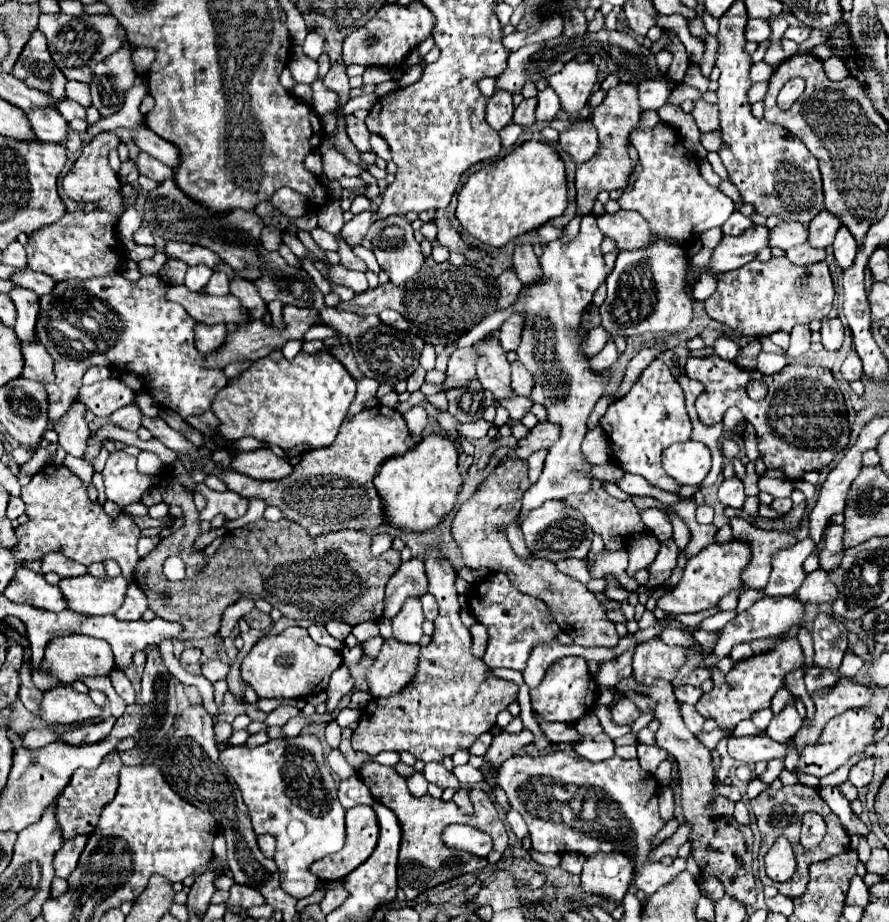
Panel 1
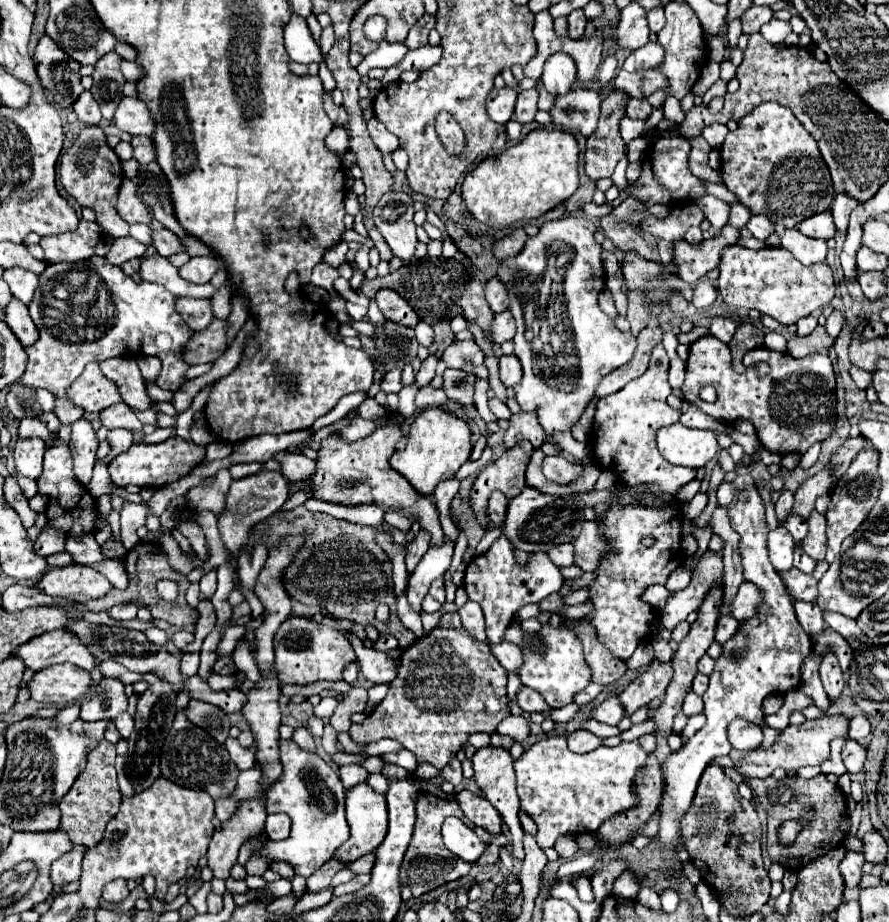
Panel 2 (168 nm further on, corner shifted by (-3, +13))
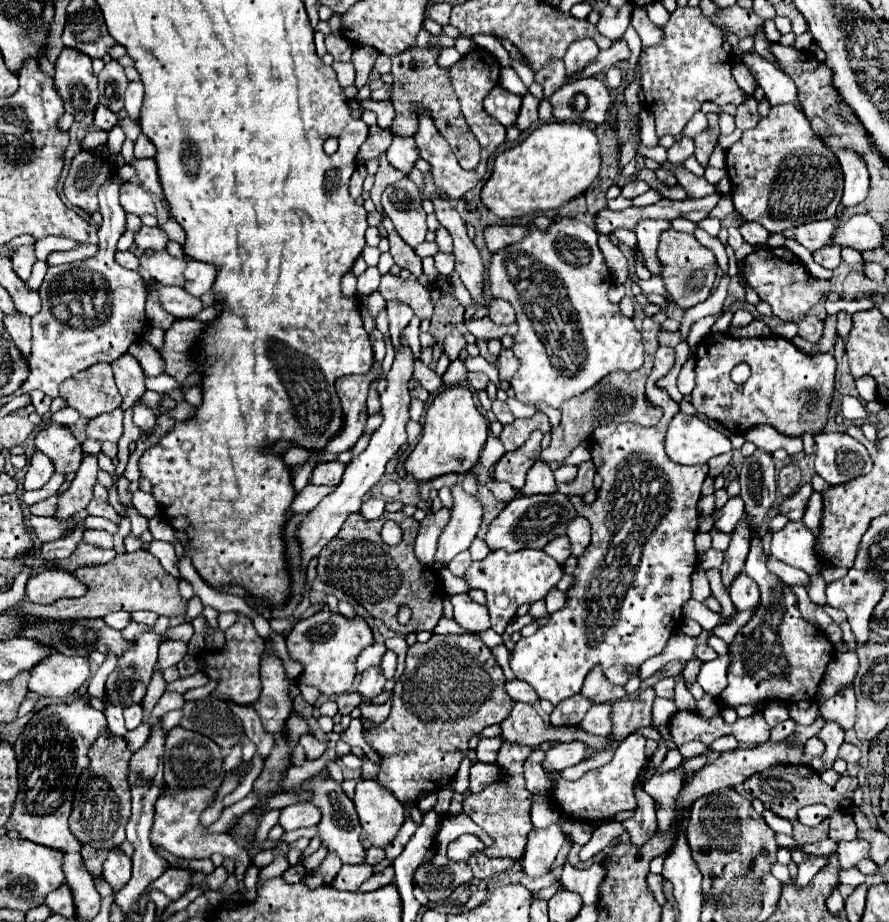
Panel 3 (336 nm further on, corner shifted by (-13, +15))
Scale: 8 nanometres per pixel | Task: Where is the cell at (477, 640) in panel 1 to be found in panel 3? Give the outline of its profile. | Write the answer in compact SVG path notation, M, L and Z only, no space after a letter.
M467 592L449 596L449 600L451 600L453 608L455 608L455 622L461 628L465 628L469 632L481 632L481 630L487 630L491 626L487 608L473 602Z

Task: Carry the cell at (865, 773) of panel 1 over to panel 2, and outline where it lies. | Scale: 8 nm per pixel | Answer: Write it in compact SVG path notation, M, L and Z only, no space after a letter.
M847 740L847 744L843 746L843 762L849 774L859 774L863 772L865 766L865 758L867 758L867 750L855 742L855 740Z

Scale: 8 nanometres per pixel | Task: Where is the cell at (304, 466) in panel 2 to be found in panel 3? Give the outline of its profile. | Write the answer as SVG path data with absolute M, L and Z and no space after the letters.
M327 462L327 464L319 464L313 470L311 482L313 484L321 484L321 486L337 486L341 482L341 476L345 472L345 464L341 462Z

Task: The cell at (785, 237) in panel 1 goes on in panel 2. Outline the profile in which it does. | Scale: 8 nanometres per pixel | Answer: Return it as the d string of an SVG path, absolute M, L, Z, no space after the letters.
M753 216L747 222L747 228L757 240L767 240L767 236L773 232L773 224L769 222L767 216Z

